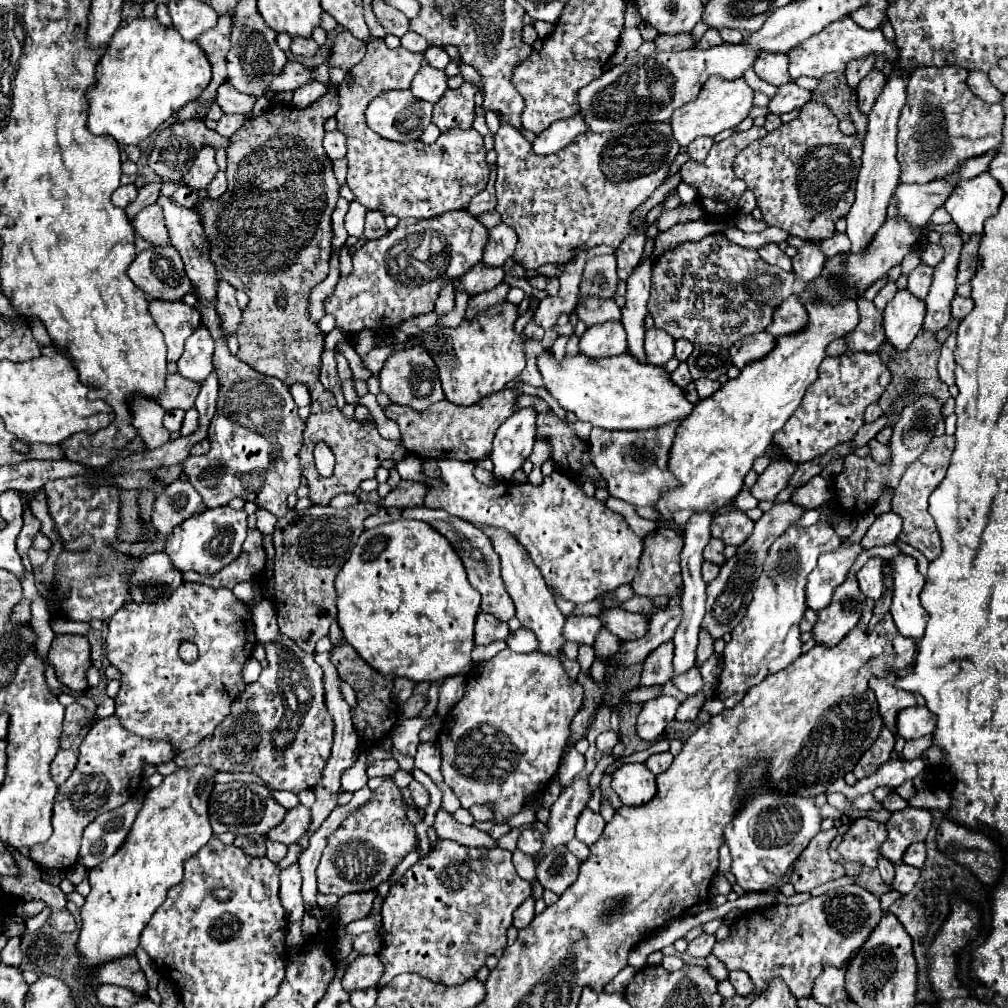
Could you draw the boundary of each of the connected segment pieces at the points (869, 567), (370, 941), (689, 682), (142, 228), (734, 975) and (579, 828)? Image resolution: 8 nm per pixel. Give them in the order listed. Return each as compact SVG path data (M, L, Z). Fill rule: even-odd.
M870 558L858 572L858 582L860 582L860 590L872 598L878 600L884 594L884 574L882 574L882 566L884 560L882 558Z
M366 932L352 938L352 948L360 954L378 954L380 952L380 936L378 932Z
M692 668L688 674L678 676L674 680L676 680L676 688L680 692L684 692L686 696L694 696L694 694L702 692L702 688L704 688L704 680L702 680L702 674L700 674L700 668Z
M150 204L144 210L140 210L140 214L136 214L136 220L132 220L132 228L136 230L138 236L142 236L144 240L148 240L156 246L170 244L168 232L166 232L166 226L164 226L162 208L156 206L156 204Z
M742 970L730 972L728 980L730 980L732 986L736 988L736 994L750 994L750 992L754 992L754 984L752 984L750 976L748 976L746 972L742 972Z
M584 808L582 814L578 816L578 824L576 824L576 838L580 842L584 842L586 846L592 846L600 836L602 836L602 830L604 830L604 820L600 814Z

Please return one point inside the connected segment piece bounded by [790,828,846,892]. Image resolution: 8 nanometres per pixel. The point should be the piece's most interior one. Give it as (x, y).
(813, 868)

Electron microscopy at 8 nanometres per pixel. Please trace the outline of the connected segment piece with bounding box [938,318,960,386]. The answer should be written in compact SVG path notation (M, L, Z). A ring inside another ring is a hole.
M950 318L948 326L946 326L950 330L950 336L948 336L948 340L942 346L942 354L940 354L940 360L938 360L938 374L940 374L940 378L948 386L954 384L954 366L956 366L956 362L954 362L952 352L956 348L956 330L958 330L958 324L960 324L960 320Z

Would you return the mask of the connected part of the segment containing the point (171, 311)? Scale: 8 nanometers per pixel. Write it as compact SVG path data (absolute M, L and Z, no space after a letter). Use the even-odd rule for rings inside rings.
M150 300L150 316L164 334L168 348L168 360L178 360L184 352L184 340L200 326L200 312L188 304ZM194 312L194 316L192 316Z

